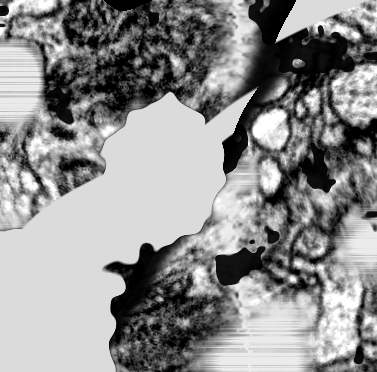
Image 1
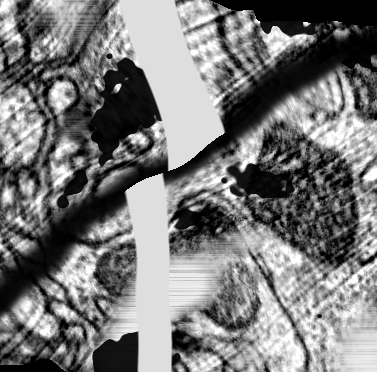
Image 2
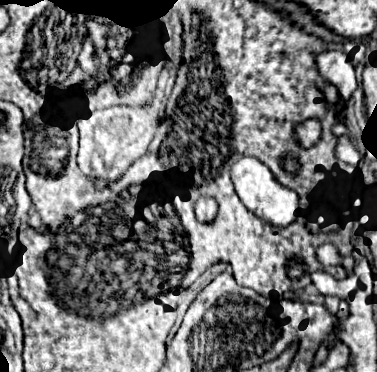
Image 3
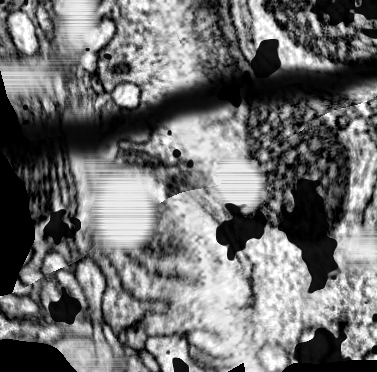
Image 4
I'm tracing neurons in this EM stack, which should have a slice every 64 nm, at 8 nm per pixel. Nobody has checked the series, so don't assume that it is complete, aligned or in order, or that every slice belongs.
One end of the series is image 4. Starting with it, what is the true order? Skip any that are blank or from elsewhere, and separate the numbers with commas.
4, 3, 2, 1

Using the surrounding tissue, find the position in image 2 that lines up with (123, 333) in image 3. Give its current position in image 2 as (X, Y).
(306, 277)

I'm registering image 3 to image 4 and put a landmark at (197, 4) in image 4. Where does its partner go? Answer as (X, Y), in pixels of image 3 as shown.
(199, 25)

